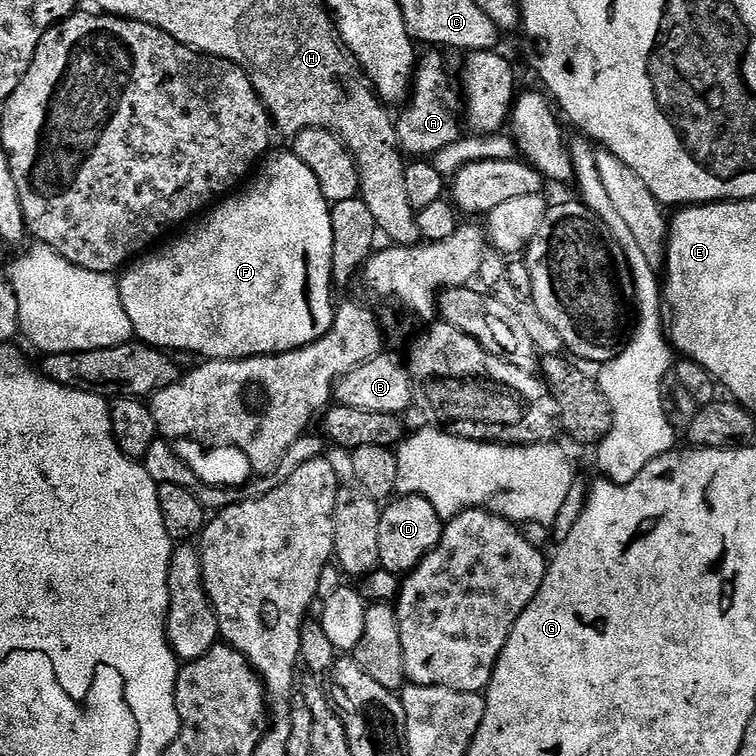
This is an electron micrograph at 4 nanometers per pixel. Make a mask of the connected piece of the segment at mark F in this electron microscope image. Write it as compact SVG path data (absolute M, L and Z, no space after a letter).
M284 150L277 156L271 156L269 155L255 169L254 175L247 181L246 186L219 201L207 214L201 215L187 229L189 232L185 236L180 236L177 240L169 239L167 241L169 244L165 248L157 247L155 250L141 255L123 273L125 276L119 277L122 306L126 310L126 318L130 318L137 341L151 344L154 348L165 350L177 348L180 352L197 352L200 358L209 360L245 360L251 356L274 356L278 352L293 352L296 348L312 344L331 330L334 315L334 303L332 304L334 285L331 270L331 207L318 186L318 178L314 178L314 173L307 168L306 162L302 162L302 158L295 156L291 150Z

